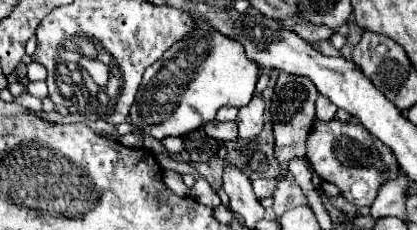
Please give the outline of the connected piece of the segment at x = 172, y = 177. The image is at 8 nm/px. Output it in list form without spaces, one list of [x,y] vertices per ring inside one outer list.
[[[168,170],[164,172],[164,184],[178,196],[190,196],[190,188],[182,182],[182,176],[174,170]]]

